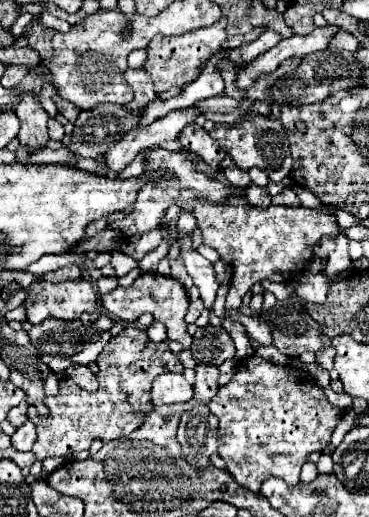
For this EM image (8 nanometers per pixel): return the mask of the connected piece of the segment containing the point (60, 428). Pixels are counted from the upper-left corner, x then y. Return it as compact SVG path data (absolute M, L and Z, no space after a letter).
M124 326L122 336L110 340L100 356L98 364L98 390L82 390L74 380L62 378L58 396L46 396L44 404L48 416L38 422L38 438L32 452L38 460L48 456L72 456L88 450L94 440L100 438L102 444L128 436L136 426L140 426L140 414L152 410L150 386L156 376L164 372L182 372L182 362L170 352L166 342L152 342L140 328Z

